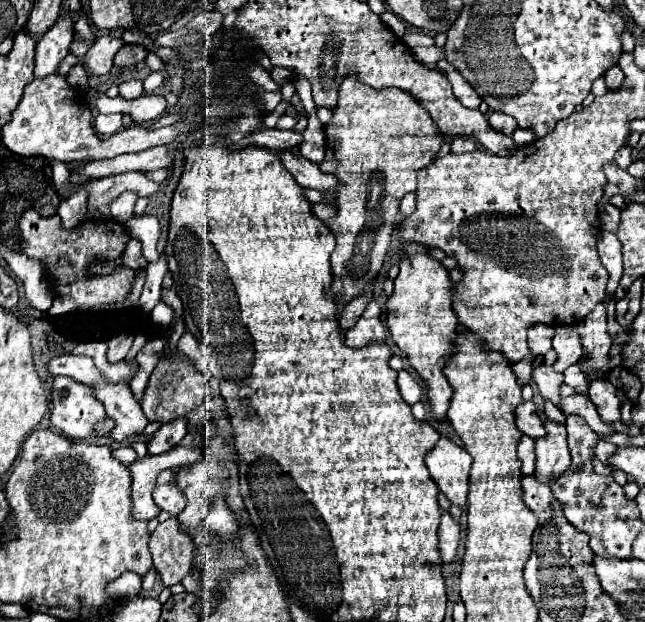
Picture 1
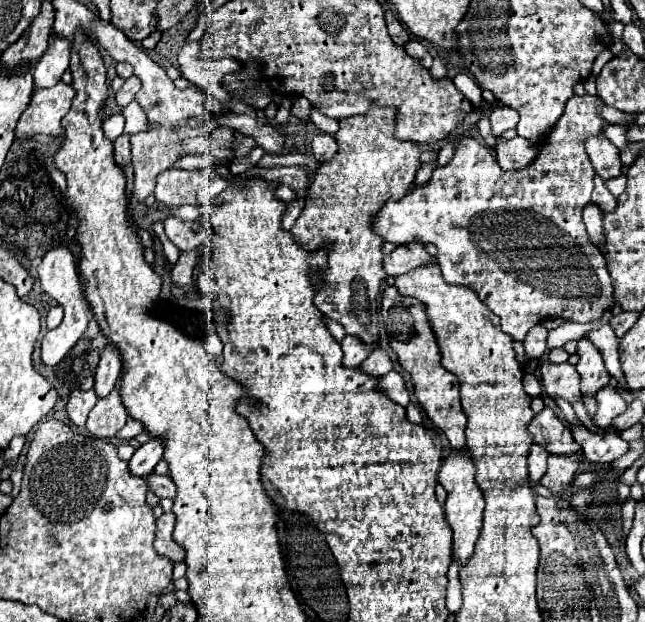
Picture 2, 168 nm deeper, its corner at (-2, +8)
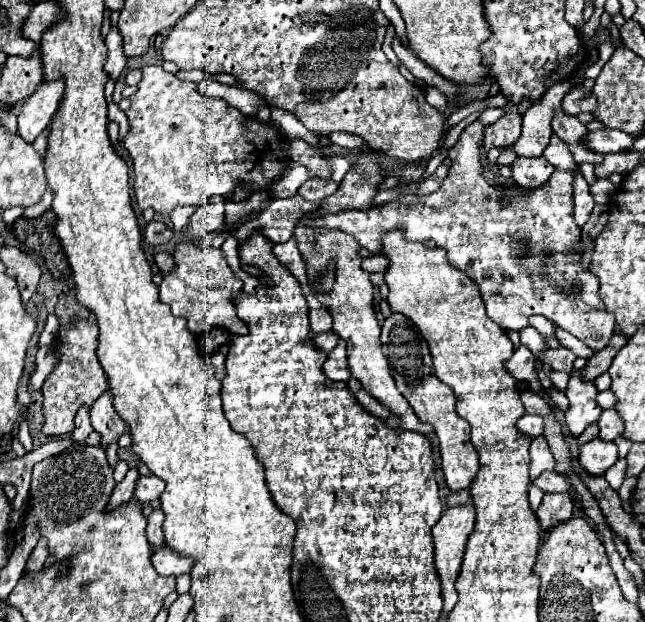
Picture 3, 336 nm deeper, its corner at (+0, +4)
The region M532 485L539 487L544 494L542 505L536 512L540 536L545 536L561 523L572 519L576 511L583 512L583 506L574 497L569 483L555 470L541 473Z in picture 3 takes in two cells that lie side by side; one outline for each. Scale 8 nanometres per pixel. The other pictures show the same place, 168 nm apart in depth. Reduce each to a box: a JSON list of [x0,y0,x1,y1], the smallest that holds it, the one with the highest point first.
[[532,471,583,512],[536,494,576,536]]

